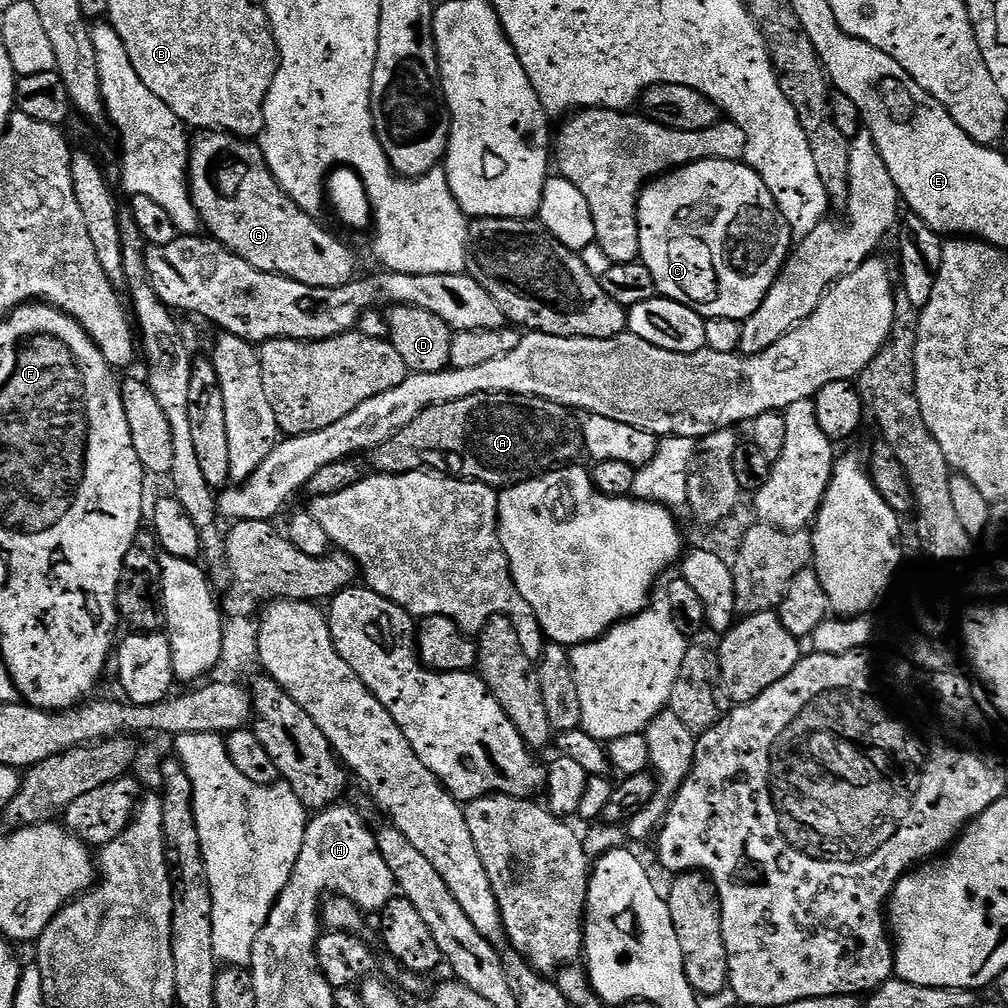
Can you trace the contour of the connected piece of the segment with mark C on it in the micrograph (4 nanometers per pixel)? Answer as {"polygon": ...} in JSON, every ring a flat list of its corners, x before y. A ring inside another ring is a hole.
{"polygon":[[699,160,645,184,636,202,640,260,650,270,657,293,679,304,688,304,705,320,730,318,745,321,768,293,774,266,788,258,794,237,786,218,766,190,766,182,747,162]]}

